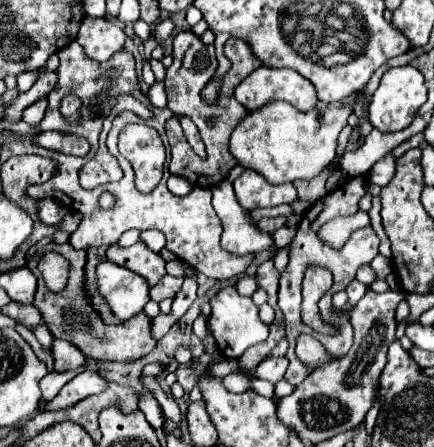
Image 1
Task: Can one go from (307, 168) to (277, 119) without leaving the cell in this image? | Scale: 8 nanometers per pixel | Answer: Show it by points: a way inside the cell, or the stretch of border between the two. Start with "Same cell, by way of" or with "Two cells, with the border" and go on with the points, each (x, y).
Same cell, by way of (282, 144)

